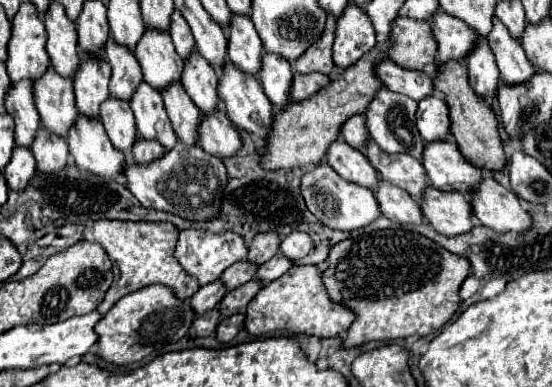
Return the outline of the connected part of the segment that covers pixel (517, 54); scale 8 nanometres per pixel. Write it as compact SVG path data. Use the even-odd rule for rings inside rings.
M494 17L492 21L494 21L494 27L488 35L488 41L490 41L492 53L496 55L500 79L510 85L530 79L536 73L536 69L526 59L526 53L524 53L520 41L514 41L510 31L502 25L502 21L498 21L498 17Z

